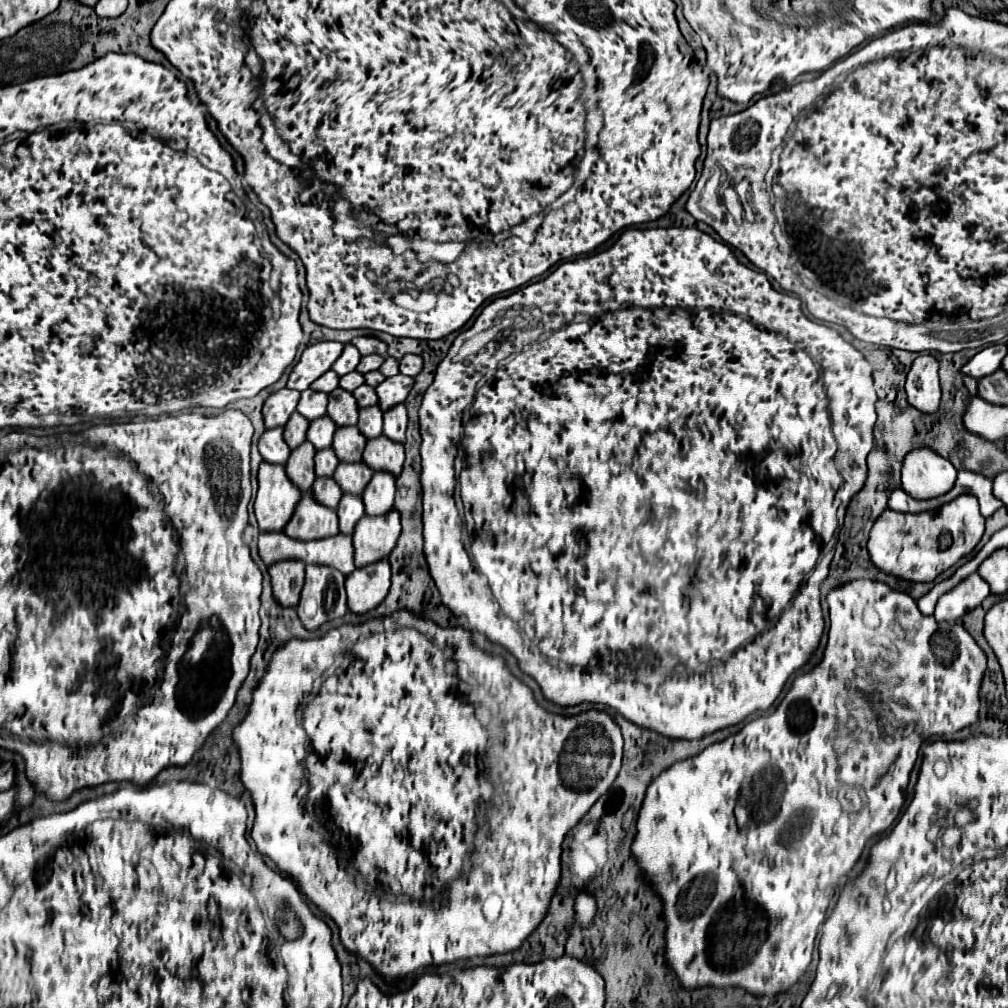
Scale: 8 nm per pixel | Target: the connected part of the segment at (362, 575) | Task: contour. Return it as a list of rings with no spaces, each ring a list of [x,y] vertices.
[[[381,559],[373,565],[365,565],[349,573],[347,587],[347,605],[355,613],[365,613],[379,605],[387,595],[391,585],[391,565],[387,559]]]

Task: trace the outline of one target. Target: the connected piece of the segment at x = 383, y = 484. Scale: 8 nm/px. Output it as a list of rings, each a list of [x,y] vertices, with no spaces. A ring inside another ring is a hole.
[[[373,473],[373,479],[363,491],[367,515],[387,513],[395,499],[395,477],[391,473]]]

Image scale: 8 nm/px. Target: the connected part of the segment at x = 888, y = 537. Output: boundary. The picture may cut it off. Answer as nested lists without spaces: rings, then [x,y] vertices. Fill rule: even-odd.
[[[961,495],[935,511],[897,513],[893,509],[885,509],[869,533],[867,549],[871,561],[881,571],[907,581],[925,583],[953,567],[963,555],[969,555],[981,541],[983,531],[985,517],[981,517],[977,497]]]

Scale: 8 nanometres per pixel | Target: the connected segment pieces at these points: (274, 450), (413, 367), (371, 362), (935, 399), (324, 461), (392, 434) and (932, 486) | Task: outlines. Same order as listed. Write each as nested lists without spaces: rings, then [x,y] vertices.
[[[275,427],[275,429],[267,429],[261,439],[259,439],[259,451],[263,455],[263,461],[267,463],[281,463],[285,465],[285,461],[289,459],[289,445],[285,445],[285,437],[283,437],[283,427]]]
[[[405,355],[401,361],[401,373],[409,375],[409,377],[417,377],[417,373],[421,373],[423,369],[423,359],[419,355]]]
[[[367,355],[367,357],[361,357],[361,363],[357,365],[357,371],[359,373],[369,373],[373,369],[379,369],[381,363],[383,363],[381,355]]]
[[[919,355],[911,371],[907,373],[907,383],[905,383],[907,399],[909,403],[923,411],[923,413],[933,413],[939,407],[941,399],[941,385],[939,385],[939,359],[933,355]]]
[[[333,447],[317,451],[317,455],[315,455],[315,473],[317,473],[317,477],[333,475],[337,465],[339,465],[339,461],[337,461],[337,455],[333,453]]]
[[[395,405],[393,409],[385,411],[383,415],[383,435],[387,435],[393,441],[405,441],[405,429],[407,429],[407,409],[405,405]]]
[[[929,447],[913,449],[903,459],[901,487],[917,499],[931,499],[947,493],[955,479],[957,469],[953,463]]]

